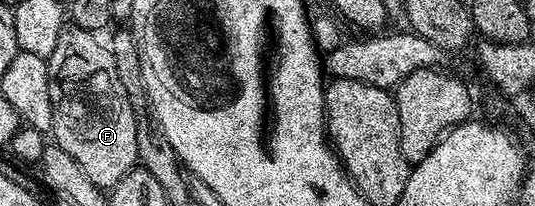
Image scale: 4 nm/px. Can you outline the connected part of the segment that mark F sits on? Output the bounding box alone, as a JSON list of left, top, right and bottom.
[47,27,138,190]

